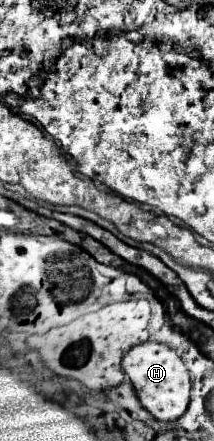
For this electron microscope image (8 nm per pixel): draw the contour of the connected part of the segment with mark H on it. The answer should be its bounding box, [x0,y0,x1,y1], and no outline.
[123,341,191,421]

